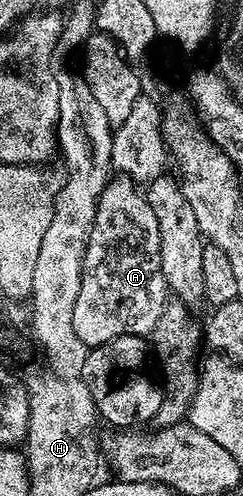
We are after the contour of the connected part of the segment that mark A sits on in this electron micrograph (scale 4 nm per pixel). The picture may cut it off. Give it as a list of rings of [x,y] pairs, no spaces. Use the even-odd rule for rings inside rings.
[[[110,179],[97,203],[95,222],[85,243],[79,298],[75,298],[75,334],[89,348],[99,348],[120,336],[148,337],[166,303],[155,210],[134,181]]]

